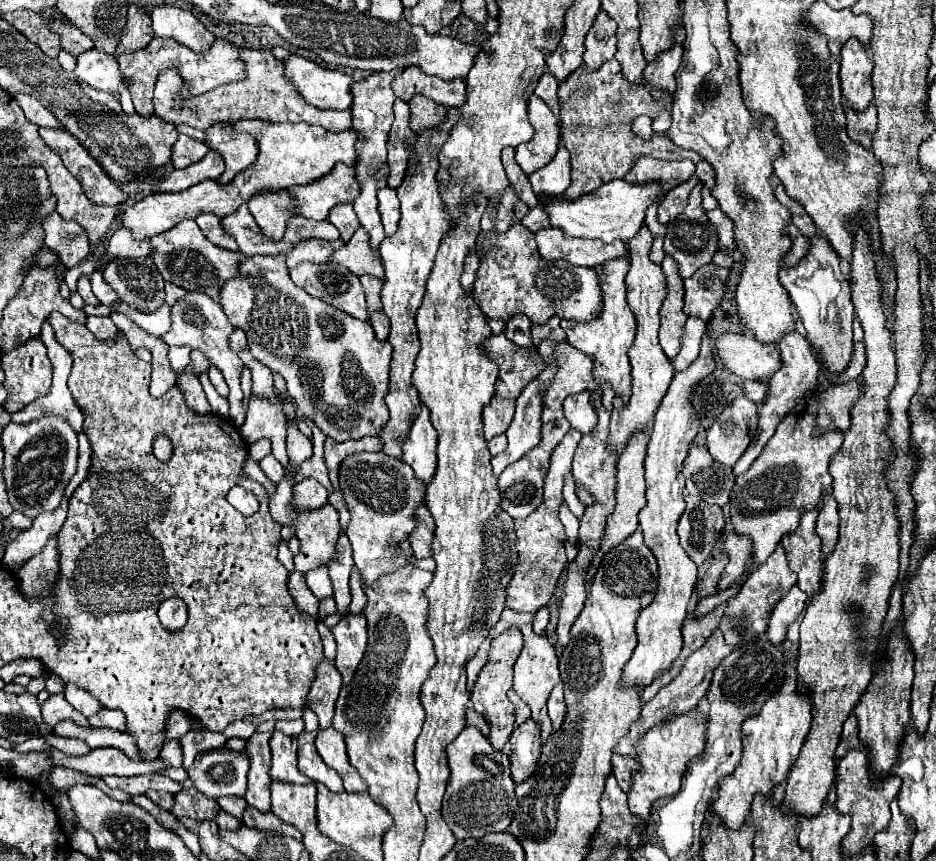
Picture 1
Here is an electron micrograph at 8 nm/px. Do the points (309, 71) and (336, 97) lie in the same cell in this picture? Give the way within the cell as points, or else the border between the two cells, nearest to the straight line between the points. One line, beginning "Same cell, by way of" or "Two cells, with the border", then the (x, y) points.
Same cell, by way of (323, 91)

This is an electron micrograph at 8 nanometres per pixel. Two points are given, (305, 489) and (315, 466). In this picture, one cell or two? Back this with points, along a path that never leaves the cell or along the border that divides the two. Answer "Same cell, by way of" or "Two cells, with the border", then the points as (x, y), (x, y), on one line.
Two cells, with the border (295, 483), (304, 478), (312, 477), (318, 480), (329, 493)

